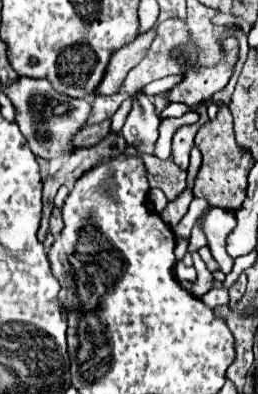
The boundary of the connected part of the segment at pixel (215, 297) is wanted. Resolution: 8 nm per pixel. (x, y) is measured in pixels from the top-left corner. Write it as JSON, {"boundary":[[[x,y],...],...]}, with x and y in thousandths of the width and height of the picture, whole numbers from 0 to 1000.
{"boundary":[[[853,728],[853,734],[822,734],[822,739],[806,739],[791,754],[783,754],[783,764],[806,774],[806,779],[845,779],[845,774],[876,774],[884,769],[884,739],[868,734],[868,728]]]}

